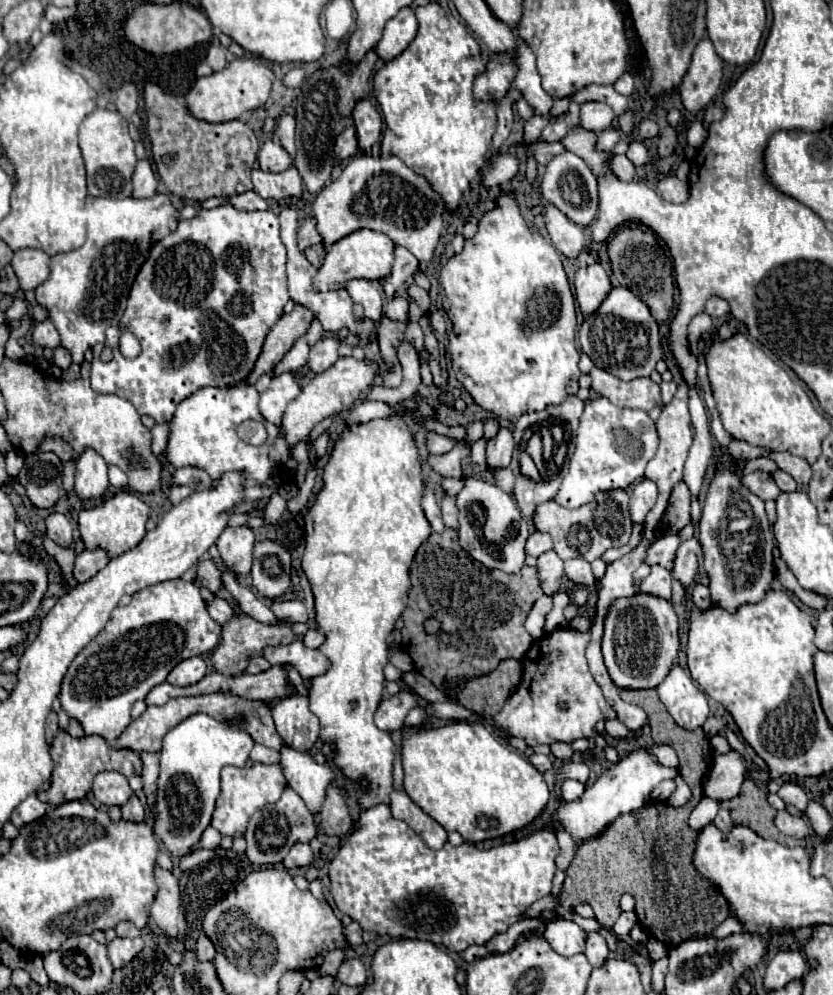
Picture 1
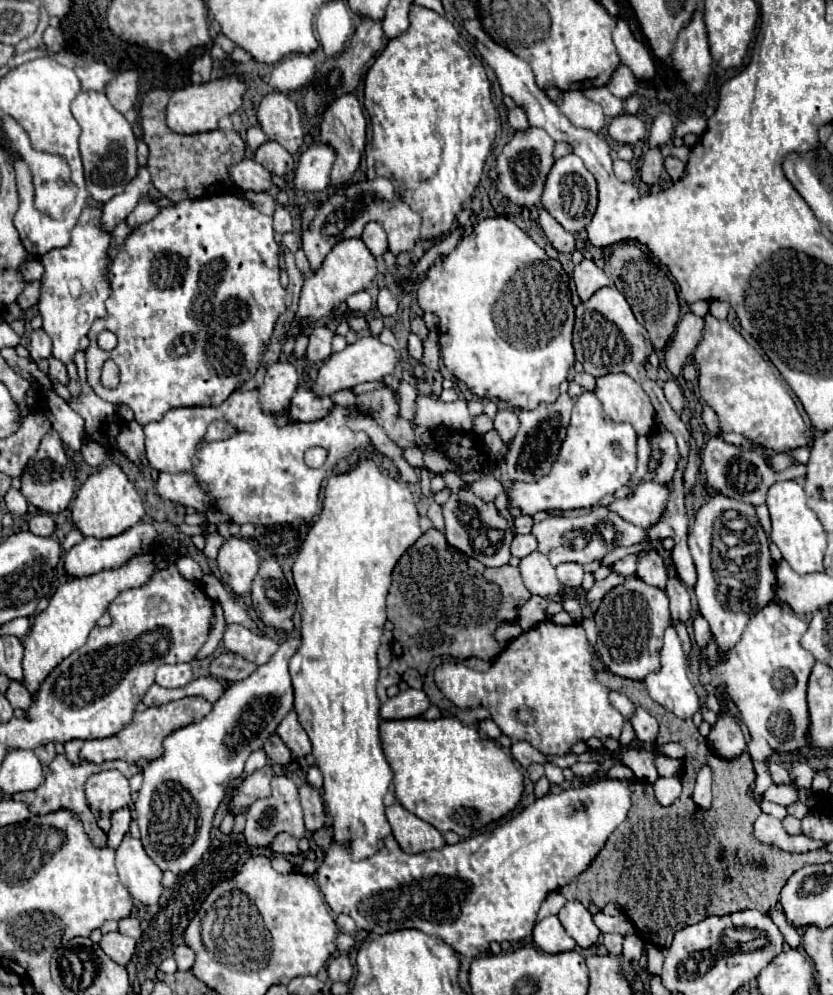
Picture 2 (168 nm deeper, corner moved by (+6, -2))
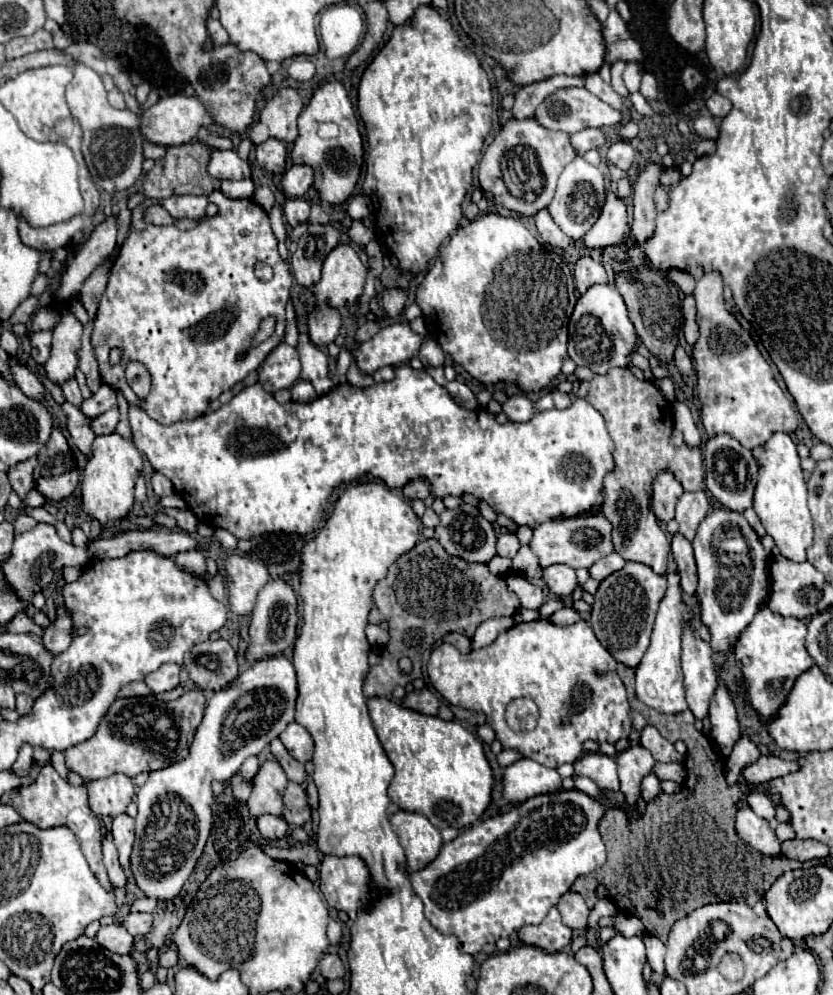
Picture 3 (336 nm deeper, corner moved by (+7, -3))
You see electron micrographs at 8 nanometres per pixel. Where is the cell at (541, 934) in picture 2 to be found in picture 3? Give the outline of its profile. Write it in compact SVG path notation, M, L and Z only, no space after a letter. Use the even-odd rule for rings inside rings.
M551 907L539 925L527 925L527 929L519 931L519 937L527 945L539 947L547 953L557 953L571 945L573 933L561 923L561 915L557 907Z

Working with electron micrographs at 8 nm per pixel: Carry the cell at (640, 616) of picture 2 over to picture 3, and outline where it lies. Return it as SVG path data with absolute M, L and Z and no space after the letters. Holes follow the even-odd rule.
M627 561L627 565L619 573L613 573L611 577L601 581L591 611L591 627L599 643L613 655L615 661L633 669L641 663L649 647L655 615L661 599L665 597L665 589L665 577L655 575L651 569L647 569L647 565L633 561Z

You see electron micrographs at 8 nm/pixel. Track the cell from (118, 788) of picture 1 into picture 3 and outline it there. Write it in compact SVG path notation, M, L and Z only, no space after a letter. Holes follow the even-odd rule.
M121 773L89 781L87 789L89 789L89 807L97 817L121 815L135 795L131 777Z

